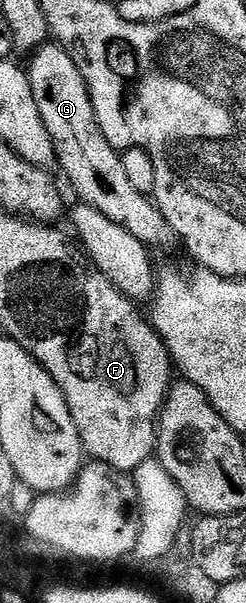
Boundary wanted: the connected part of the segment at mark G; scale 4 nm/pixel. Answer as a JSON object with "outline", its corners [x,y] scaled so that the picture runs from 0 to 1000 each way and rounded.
{"outline":[[[183,71],[126,90],[122,100],[130,103],[106,108],[106,119],[122,151],[138,151],[138,171],[154,171],[171,204],[187,204],[187,217],[203,217],[236,280],[276,292],[297,317],[325,325],[321,332],[415,350],[415,357],[480,370],[480,376],[512,376],[545,396],[622,415],[667,413],[695,400],[711,401],[715,385],[691,370],[675,370],[630,332],[537,308],[512,292],[512,277],[496,277],[488,254],[431,237],[431,224],[415,224],[415,211],[398,211],[398,197],[382,191],[382,171],[366,164],[350,131],[333,131],[333,118],[317,118],[301,98],[285,98],[244,75]]]}

